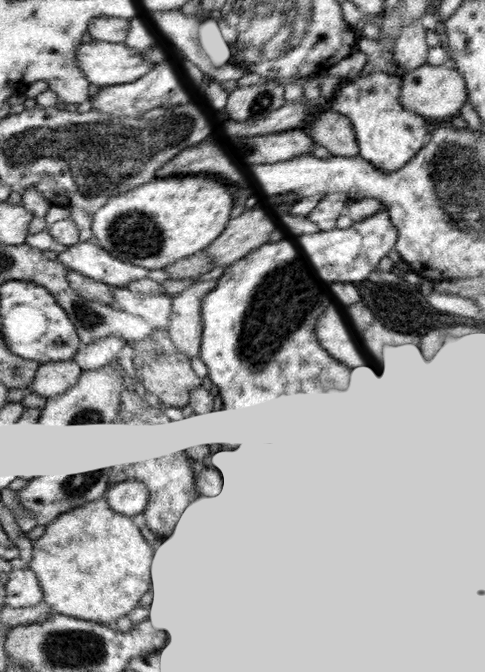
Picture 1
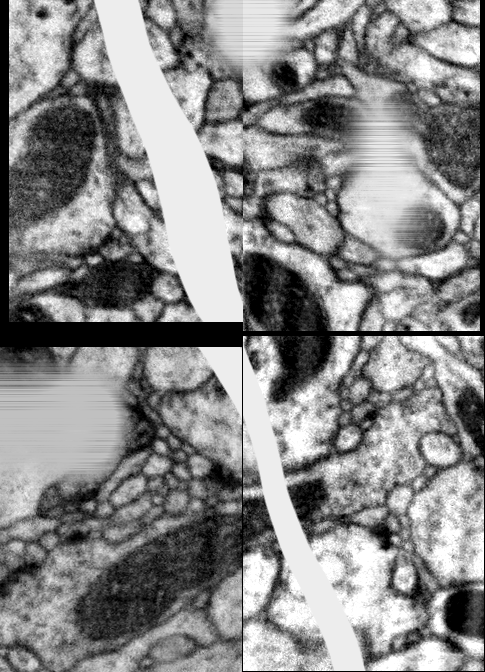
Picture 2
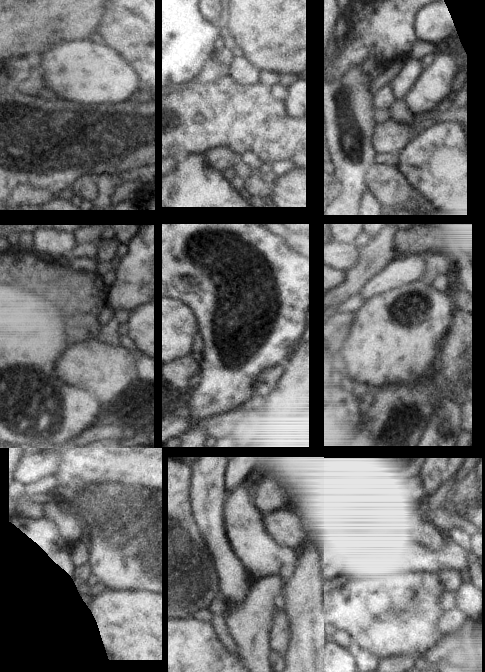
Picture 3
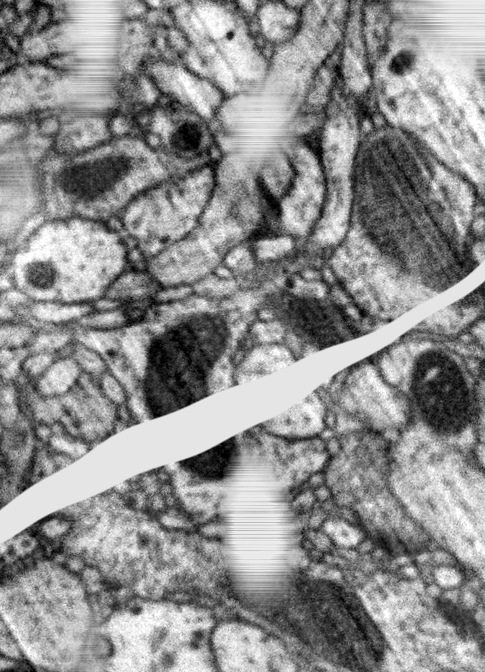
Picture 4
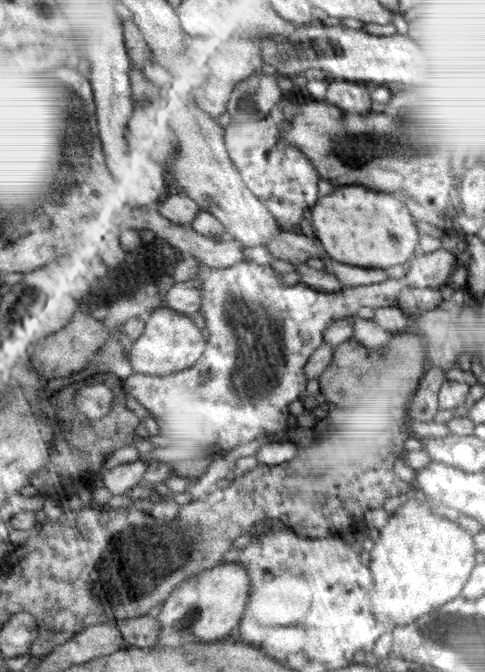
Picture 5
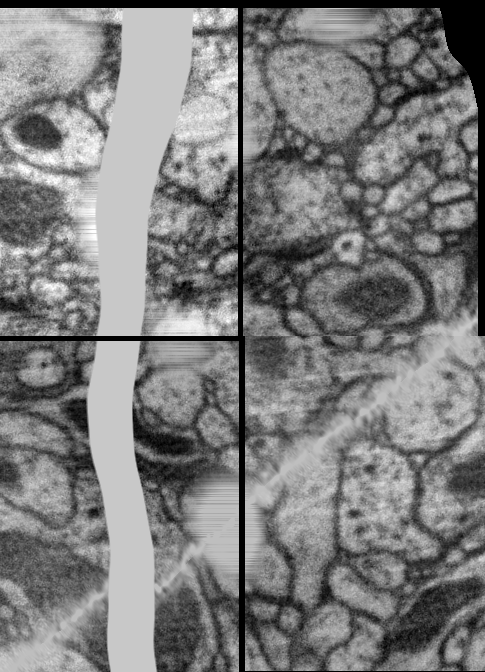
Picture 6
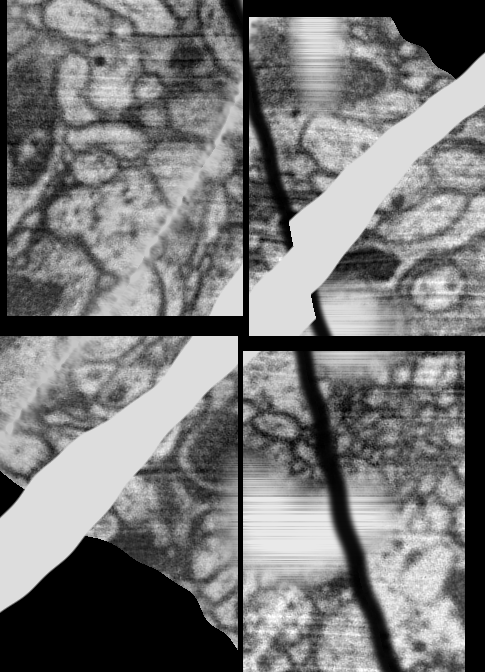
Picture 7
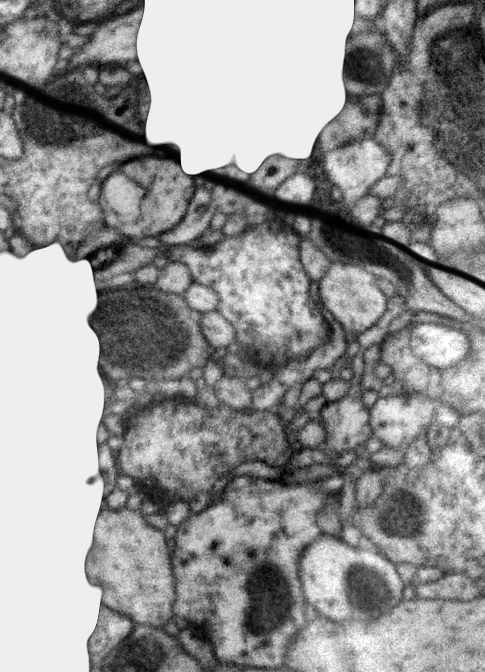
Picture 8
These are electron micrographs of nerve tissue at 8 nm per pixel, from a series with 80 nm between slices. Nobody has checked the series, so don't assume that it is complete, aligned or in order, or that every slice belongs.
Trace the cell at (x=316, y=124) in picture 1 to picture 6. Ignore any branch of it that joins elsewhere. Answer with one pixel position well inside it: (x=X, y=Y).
(x=269, y=572)

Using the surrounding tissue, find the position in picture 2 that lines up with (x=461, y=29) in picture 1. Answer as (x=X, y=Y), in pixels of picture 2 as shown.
(x=77, y=0)

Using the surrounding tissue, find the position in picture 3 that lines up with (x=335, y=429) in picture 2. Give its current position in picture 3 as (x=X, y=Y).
(x=223, y=167)

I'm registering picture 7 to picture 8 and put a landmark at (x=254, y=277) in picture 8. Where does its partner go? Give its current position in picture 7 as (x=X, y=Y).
(x=275, y=361)

